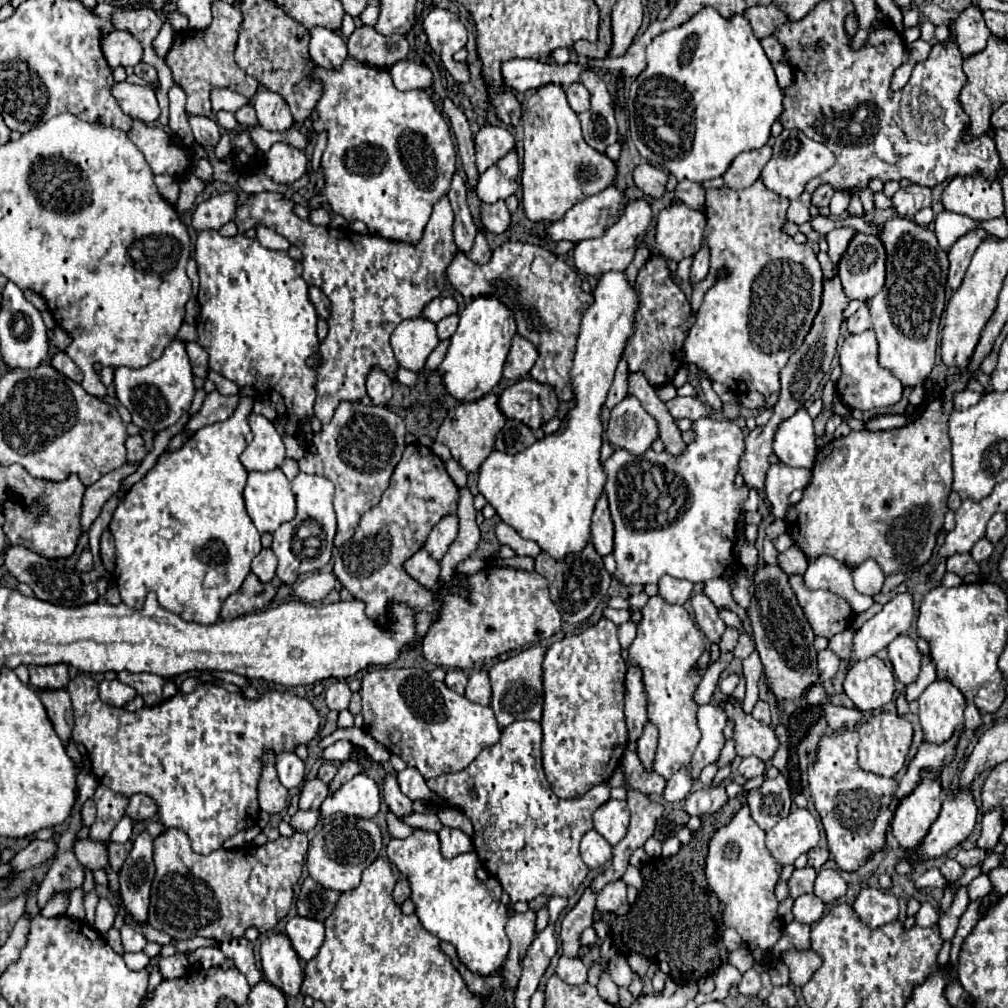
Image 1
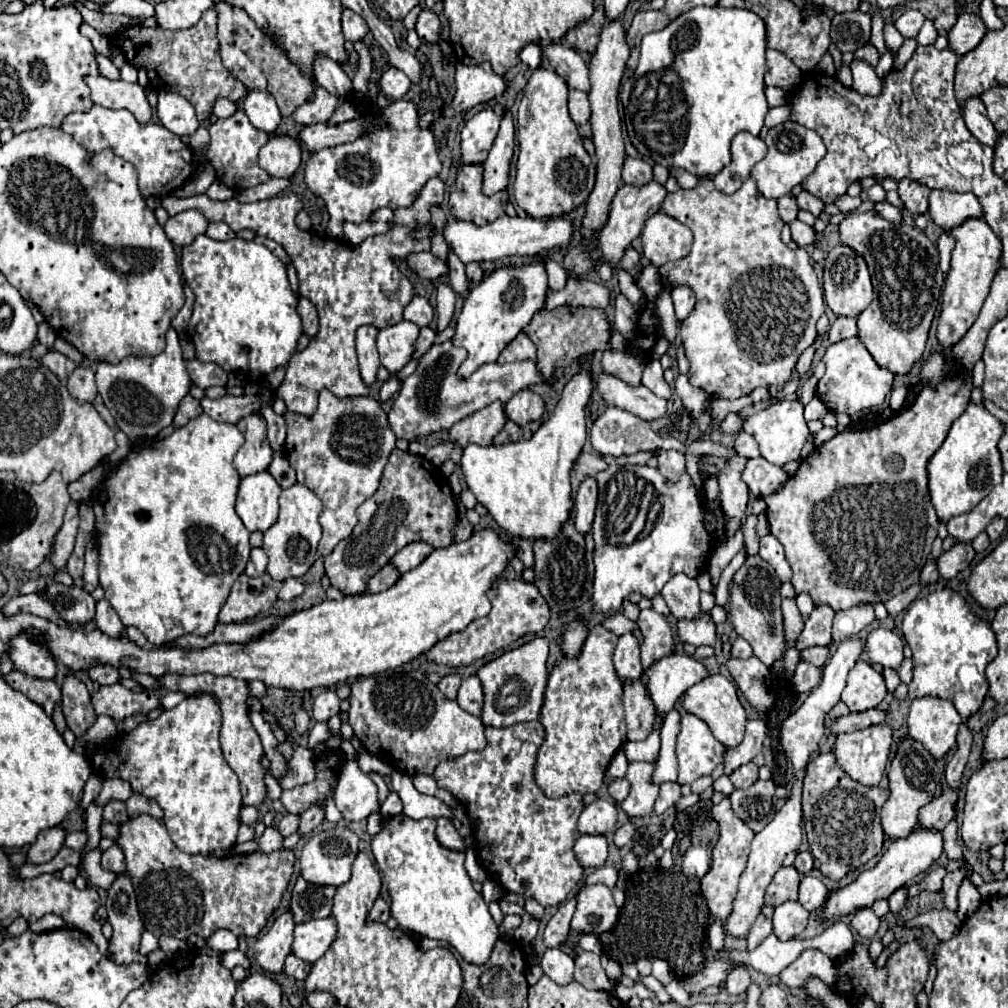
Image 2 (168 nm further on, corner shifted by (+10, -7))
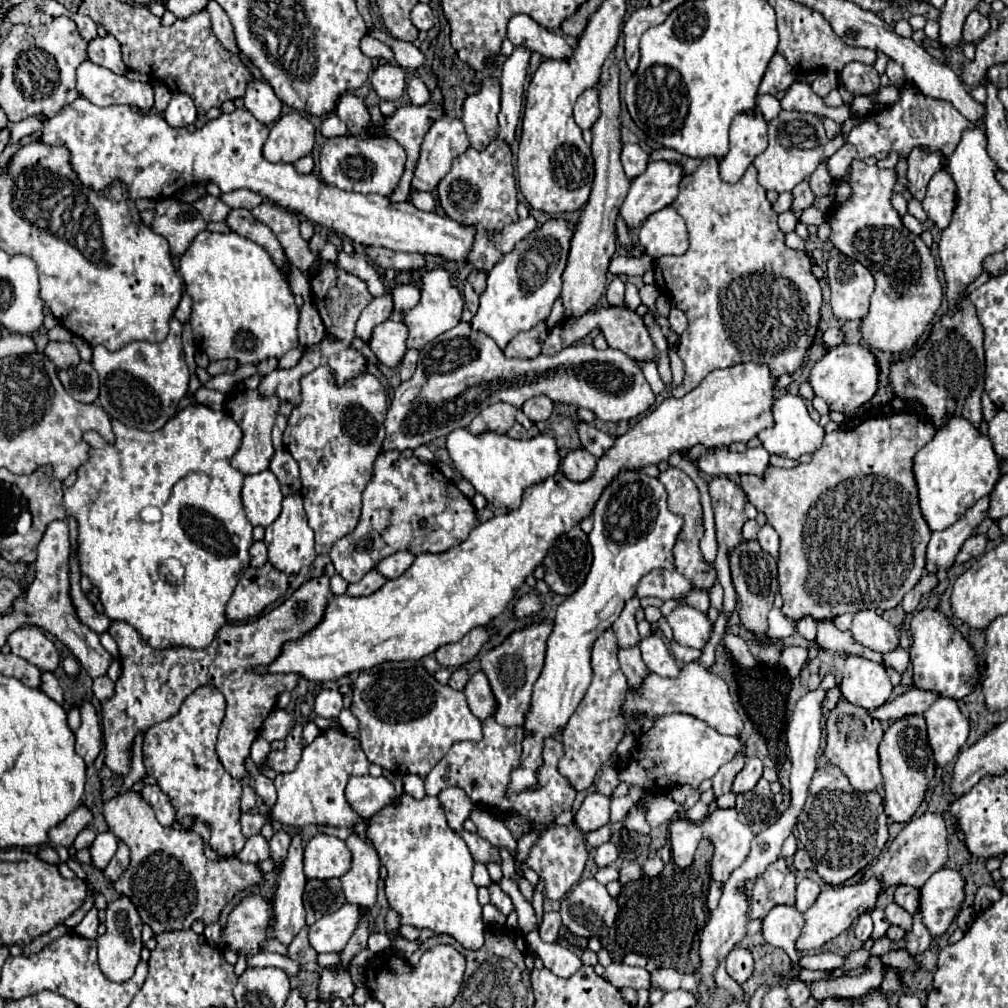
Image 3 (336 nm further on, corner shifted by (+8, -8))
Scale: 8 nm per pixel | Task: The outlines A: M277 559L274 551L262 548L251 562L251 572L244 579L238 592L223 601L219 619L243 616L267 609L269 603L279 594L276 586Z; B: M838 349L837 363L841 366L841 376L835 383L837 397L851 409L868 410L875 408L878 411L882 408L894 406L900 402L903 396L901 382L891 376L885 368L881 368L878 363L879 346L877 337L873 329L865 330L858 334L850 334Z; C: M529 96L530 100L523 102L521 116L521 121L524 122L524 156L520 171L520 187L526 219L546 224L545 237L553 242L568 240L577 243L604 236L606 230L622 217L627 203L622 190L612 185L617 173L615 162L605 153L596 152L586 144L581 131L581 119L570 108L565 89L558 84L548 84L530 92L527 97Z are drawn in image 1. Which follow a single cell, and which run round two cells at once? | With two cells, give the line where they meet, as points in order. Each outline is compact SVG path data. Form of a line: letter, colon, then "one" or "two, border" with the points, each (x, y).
A: two, border (251, 572), (262, 582), (275, 580)
B: one
C: two, border (611, 185), (576, 203), (558, 221), (546, 224)

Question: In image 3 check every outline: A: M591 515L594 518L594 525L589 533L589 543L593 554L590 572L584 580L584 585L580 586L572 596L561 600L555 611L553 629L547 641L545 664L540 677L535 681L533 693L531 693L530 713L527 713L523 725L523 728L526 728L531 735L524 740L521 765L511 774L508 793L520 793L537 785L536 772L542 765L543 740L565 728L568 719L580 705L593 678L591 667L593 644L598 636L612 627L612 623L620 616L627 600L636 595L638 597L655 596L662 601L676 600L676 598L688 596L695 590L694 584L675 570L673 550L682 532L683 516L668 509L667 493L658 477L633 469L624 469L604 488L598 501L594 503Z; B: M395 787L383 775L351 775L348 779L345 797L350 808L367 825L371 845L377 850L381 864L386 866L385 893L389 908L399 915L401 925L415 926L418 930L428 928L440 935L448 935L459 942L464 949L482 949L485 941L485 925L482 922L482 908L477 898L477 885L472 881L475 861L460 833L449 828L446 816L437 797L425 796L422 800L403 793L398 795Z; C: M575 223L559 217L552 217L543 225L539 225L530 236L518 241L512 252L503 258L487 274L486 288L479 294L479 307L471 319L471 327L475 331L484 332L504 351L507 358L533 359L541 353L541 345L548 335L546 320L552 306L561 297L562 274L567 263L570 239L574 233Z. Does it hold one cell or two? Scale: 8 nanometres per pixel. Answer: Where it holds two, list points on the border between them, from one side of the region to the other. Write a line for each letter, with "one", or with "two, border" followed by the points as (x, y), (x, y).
A: two, border (674, 569), (655, 568), (647, 572), (637, 583), (635, 589), (637, 594)
B: two, border (398, 795), (392, 803), (364, 820)
C: two, border (545, 321), (539, 321), (529, 329), (520, 331), (503, 348), (504, 350)

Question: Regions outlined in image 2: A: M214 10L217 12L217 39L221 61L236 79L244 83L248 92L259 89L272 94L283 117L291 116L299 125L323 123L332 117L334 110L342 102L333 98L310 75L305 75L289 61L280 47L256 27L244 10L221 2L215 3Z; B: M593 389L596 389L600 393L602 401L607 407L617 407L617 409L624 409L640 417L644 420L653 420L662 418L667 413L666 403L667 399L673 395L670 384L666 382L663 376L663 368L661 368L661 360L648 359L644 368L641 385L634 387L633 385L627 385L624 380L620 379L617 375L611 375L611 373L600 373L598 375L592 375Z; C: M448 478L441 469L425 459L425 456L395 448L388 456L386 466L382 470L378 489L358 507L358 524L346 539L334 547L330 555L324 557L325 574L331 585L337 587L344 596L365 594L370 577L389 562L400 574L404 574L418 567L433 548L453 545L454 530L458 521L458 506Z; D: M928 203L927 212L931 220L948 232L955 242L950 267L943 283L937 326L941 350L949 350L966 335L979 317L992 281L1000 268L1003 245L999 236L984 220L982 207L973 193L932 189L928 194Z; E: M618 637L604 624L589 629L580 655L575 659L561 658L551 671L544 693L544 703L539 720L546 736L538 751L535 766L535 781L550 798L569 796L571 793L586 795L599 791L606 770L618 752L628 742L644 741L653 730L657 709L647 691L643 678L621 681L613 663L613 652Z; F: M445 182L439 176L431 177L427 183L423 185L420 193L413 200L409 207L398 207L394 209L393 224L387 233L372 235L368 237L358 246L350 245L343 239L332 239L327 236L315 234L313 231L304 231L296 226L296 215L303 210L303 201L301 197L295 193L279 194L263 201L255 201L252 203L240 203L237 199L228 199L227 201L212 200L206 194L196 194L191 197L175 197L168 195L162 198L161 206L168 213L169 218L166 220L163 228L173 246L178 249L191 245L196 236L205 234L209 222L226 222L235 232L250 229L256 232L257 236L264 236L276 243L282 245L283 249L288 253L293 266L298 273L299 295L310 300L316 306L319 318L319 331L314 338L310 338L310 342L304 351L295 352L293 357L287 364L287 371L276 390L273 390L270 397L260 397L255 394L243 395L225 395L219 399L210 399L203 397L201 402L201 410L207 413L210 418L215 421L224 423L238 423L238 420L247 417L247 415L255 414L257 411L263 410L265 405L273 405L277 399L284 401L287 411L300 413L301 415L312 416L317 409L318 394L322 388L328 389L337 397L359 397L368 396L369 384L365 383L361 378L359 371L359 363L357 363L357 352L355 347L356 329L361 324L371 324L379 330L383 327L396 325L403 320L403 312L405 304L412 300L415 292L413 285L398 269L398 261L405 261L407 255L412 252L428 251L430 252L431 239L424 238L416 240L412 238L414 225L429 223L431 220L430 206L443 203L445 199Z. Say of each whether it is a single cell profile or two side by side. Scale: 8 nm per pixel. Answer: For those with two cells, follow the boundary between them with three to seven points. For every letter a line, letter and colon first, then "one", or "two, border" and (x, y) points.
A: two, border (314, 81), (312, 83), (312, 97), (302, 102), (291, 113), (291, 116)
B: two, border (641, 384), (643, 383), (665, 400)
C: two, border (433, 547), (424, 540), (415, 540), (403, 546), (389, 561)
D: two, border (982, 217), (979, 215), (970, 216), (947, 231)
E: two, border (623, 682), (621, 684), (621, 701), (626, 725), (626, 737), (629, 740)
F: two, border (169, 216), (182, 210), (195, 208), (208, 222)

